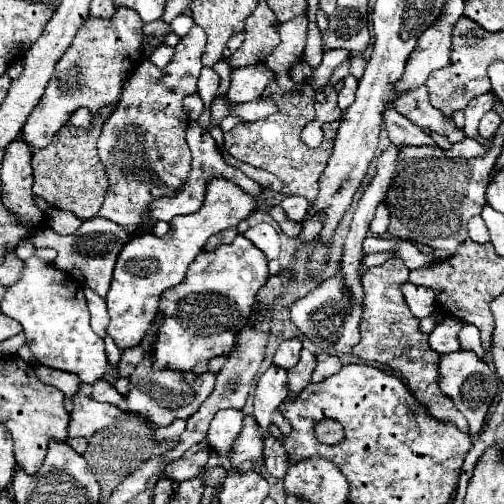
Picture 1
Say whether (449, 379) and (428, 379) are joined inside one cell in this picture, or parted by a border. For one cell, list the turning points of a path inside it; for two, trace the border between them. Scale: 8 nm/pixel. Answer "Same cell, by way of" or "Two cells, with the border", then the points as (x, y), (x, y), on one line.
Two cells, with the border (441, 354), (438, 385), (443, 394), (450, 396), (458, 411), (466, 418), (470, 428), (469, 434)

